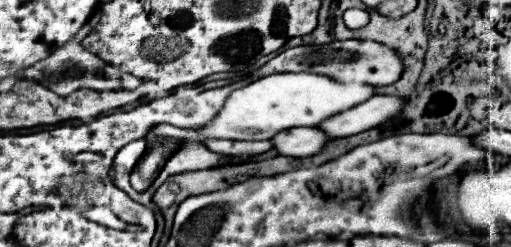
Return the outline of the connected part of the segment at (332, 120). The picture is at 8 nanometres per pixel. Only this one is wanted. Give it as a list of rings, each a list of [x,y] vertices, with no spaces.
[[[372,96],[364,104],[352,106],[336,116],[330,116],[320,124],[320,130],[328,138],[346,138],[360,134],[364,130],[376,128],[384,124],[384,120],[390,120],[404,108],[404,100],[396,96]]]

